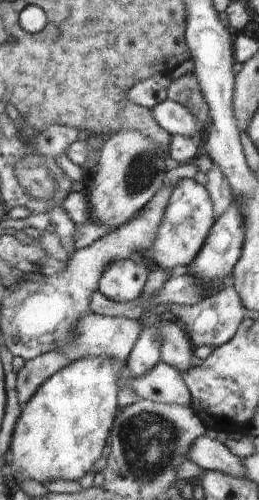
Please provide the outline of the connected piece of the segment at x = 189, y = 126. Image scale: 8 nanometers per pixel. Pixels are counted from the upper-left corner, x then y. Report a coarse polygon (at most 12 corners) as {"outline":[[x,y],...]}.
{"outline":[[169,98],[156,105],[156,122],[170,134],[196,139],[205,130]]}

